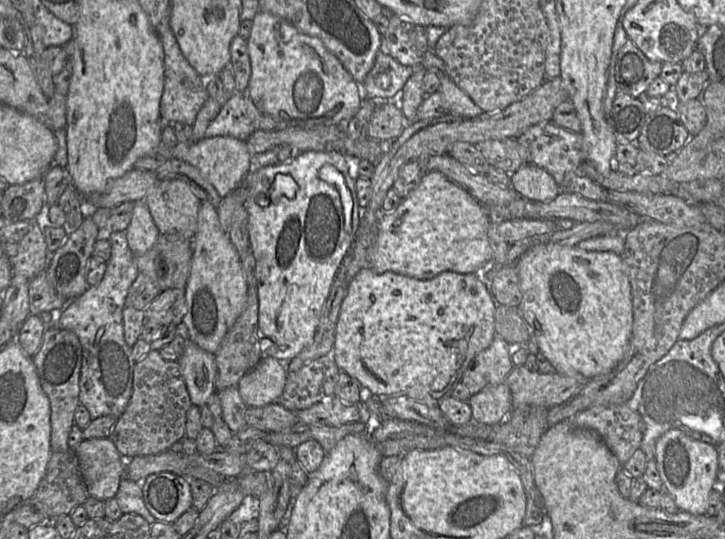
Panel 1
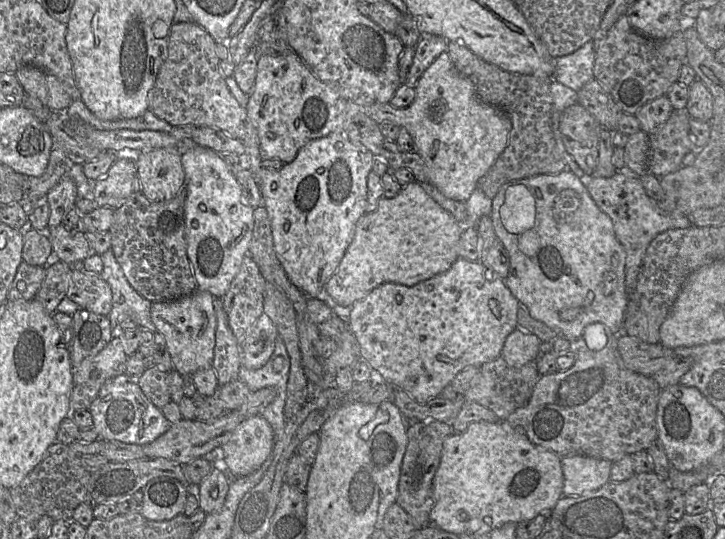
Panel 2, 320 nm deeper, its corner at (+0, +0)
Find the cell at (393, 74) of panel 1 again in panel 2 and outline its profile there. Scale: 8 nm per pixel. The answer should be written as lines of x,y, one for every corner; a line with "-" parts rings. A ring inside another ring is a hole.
423,34
415,46
413,62
404,84
415,88
425,70
442,52
447,52
448,42
439,36

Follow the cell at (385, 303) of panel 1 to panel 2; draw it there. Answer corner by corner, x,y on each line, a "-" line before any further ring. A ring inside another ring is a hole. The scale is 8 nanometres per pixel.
458,257
453,265
445,272
423,280
413,286
406,286
397,283
383,283
373,289
365,298
355,302
350,309
348,326
360,348
361,359
366,361
373,369
378,379
391,384
393,387
403,389
418,403
438,397
441,391
454,377
468,366
480,367
501,355
501,351
507,336
517,328
517,310
520,302
514,297
501,278
492,277
488,274
485,266
480,261
469,261

